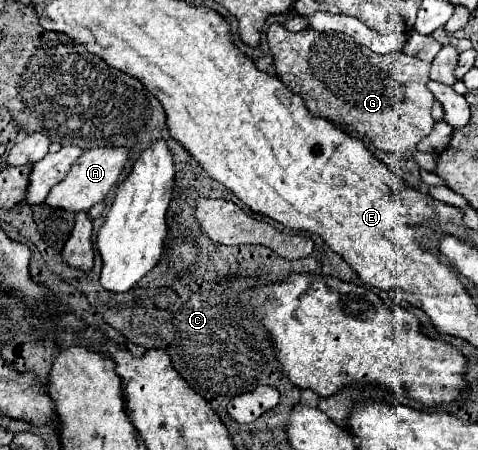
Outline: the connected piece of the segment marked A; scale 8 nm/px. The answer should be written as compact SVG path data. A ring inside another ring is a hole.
M96 147L96 149L84 151L82 157L74 163L70 173L66 175L66 179L52 187L52 191L46 197L46 203L50 207L62 207L74 213L88 211L92 205L104 201L110 189L118 183L118 177L128 161L128 155L130 151L126 151L124 147Z

